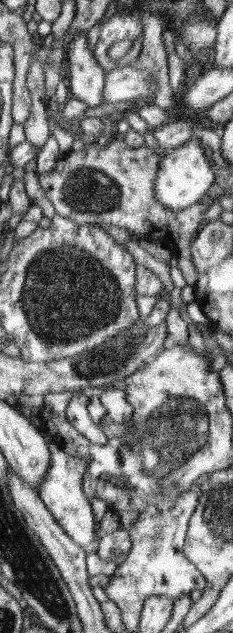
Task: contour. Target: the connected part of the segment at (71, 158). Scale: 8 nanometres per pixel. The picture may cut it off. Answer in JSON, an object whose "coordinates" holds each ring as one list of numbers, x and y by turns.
{"coordinates":[[117,135,114,140,101,143,86,140,86,145,82,150,71,150,69,153,63,154,53,172,38,174,37,177,39,177,41,189,45,191,49,201,53,203,57,215,75,220,77,224,99,224,100,222,112,224,135,234,137,241,141,242,148,238,148,240,154,239,166,244,172,249,172,254,177,257,177,268,185,277,186,284,195,286,198,276,192,261,190,246,195,234,202,226,203,214,209,209,209,204,197,202,189,208,173,212,173,210,169,210,157,202,157,198,155,198,155,177,157,177,158,164,170,150,171,148,159,146,150,148,145,142,141,147,133,148,124,141,124,135]]}

